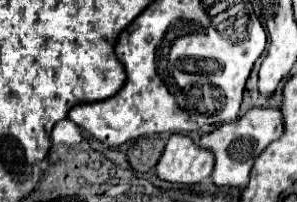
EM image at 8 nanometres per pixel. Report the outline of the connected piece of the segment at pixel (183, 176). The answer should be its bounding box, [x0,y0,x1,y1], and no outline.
[155,134,213,184]

